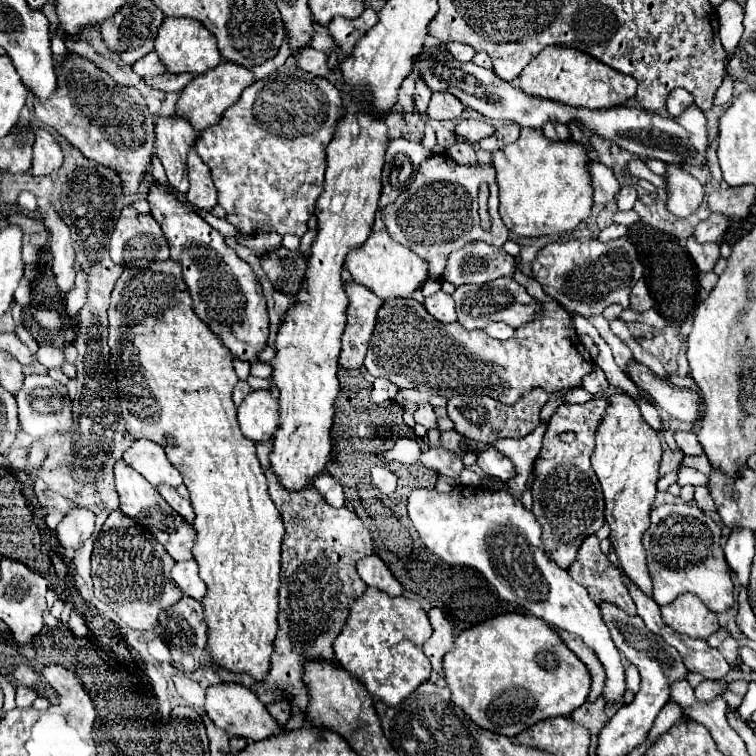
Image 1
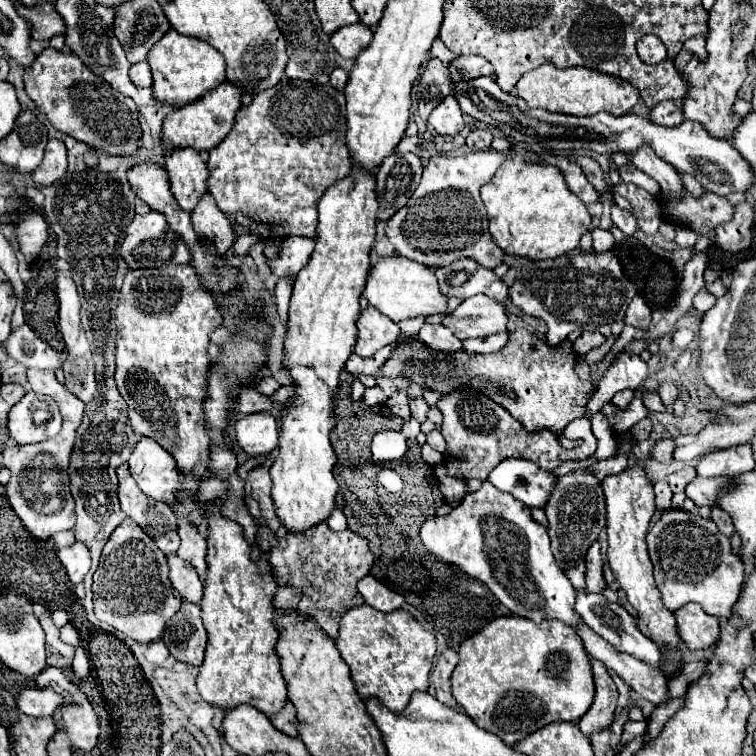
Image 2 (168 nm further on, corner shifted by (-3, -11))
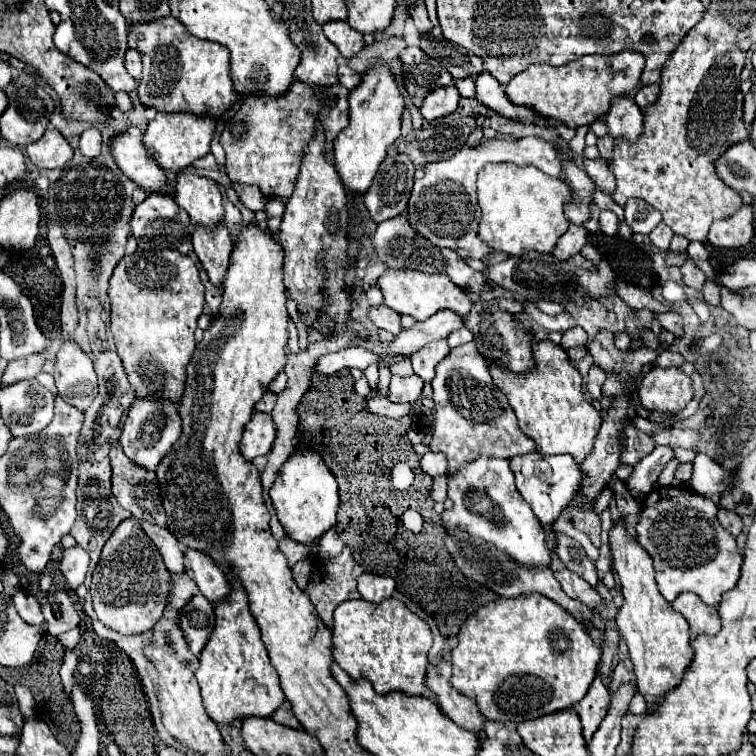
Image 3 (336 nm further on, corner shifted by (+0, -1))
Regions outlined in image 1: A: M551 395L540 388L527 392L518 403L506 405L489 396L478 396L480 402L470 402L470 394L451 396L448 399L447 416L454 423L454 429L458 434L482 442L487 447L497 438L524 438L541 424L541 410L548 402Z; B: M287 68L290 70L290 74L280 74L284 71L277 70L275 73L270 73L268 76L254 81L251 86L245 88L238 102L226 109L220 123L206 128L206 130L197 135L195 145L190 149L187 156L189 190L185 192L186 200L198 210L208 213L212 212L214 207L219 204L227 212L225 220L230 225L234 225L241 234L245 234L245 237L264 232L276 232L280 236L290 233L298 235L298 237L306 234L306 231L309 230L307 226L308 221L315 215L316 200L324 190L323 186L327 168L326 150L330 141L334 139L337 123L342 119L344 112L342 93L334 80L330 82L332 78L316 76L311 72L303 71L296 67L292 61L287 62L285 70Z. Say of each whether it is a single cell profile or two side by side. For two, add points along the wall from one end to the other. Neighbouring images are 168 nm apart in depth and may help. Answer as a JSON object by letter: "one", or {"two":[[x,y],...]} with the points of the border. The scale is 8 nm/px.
{"A":"one","B":{"two":[[194,146],[197,155],[208,169],[215,187],[217,203]]}}

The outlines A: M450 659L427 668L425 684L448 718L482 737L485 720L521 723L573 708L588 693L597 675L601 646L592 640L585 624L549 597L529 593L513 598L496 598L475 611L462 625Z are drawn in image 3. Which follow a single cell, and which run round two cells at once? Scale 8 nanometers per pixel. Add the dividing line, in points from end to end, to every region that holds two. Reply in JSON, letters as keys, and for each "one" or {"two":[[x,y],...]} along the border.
{"A":{"two":[[450,659],[451,683],[477,705],[479,713],[485,719]]}}

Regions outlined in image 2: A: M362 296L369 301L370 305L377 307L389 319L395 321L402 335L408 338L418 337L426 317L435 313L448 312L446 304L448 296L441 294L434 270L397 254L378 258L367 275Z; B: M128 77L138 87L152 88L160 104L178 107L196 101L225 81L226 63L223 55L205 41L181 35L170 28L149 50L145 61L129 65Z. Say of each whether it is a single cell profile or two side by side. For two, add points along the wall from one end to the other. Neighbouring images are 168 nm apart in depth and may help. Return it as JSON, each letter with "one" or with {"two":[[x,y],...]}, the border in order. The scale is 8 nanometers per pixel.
{"A":{"two":[[425,318],[419,314],[411,318],[404,318],[397,323]]},"B":{"two":[[146,59],[152,76],[152,87]]}}

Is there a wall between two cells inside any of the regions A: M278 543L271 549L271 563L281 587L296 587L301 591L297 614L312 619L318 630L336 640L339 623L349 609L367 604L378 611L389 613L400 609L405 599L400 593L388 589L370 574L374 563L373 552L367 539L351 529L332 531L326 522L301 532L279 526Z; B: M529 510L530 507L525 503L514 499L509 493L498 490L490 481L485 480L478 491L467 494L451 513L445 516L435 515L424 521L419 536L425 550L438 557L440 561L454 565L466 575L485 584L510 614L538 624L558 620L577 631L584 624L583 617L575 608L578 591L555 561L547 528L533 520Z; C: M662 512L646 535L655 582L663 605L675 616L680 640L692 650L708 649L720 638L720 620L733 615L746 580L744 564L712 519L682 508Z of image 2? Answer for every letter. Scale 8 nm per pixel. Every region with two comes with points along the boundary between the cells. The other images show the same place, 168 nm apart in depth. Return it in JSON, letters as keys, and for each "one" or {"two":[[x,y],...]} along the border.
{"A":{"two":[[369,574],[365,575],[356,584],[358,593],[364,603]]},"B":"one","C":{"two":[[673,612],[683,604],[692,601],[696,602],[709,615],[717,616],[720,619]]}}

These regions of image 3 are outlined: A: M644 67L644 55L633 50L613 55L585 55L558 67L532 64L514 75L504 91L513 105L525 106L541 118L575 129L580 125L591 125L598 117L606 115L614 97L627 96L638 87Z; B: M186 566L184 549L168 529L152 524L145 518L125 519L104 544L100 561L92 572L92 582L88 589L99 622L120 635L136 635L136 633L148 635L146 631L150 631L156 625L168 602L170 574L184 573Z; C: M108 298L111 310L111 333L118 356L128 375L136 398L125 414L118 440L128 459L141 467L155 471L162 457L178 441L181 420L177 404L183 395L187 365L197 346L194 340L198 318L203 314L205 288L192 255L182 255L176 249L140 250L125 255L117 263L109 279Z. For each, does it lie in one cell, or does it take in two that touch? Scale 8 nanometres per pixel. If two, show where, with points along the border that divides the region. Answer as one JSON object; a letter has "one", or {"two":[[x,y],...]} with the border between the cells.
{"A":"one","B":{"two":[[136,520],[137,526],[153,543],[161,556],[165,568],[170,573]]},"C":{"two":[[136,398],[167,399],[172,400],[176,404]]}}

